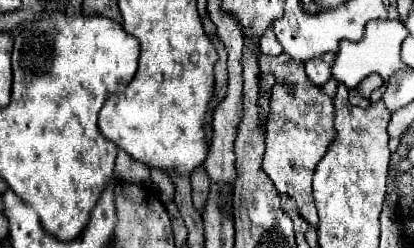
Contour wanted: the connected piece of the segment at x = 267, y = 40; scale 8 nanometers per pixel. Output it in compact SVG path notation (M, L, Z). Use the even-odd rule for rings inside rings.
M272 28L266 30L266 34L260 38L260 52L262 54L270 54L270 56L278 56L282 52L282 46L278 44L278 40L274 38Z

